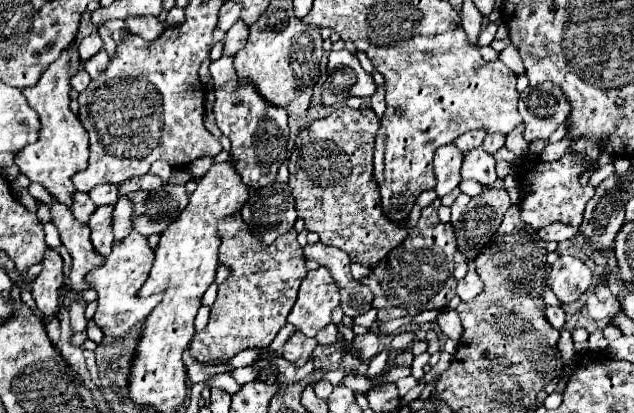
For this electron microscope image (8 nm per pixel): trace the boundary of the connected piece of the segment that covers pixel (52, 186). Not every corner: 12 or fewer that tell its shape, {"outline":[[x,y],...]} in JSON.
{"outline":[[72,42],[24,88],[40,136],[16,166],[58,202],[88,164],[88,132],[70,110],[82,66]]}

